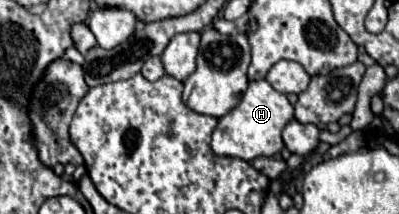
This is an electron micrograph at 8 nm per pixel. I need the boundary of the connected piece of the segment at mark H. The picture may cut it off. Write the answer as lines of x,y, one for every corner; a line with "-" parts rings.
265,79
251,81
241,103
217,121
211,149
215,155
239,157
243,161
251,161
255,157
273,157
283,149
281,131
291,119
293,119
293,105
287,101
283,93
275,91

